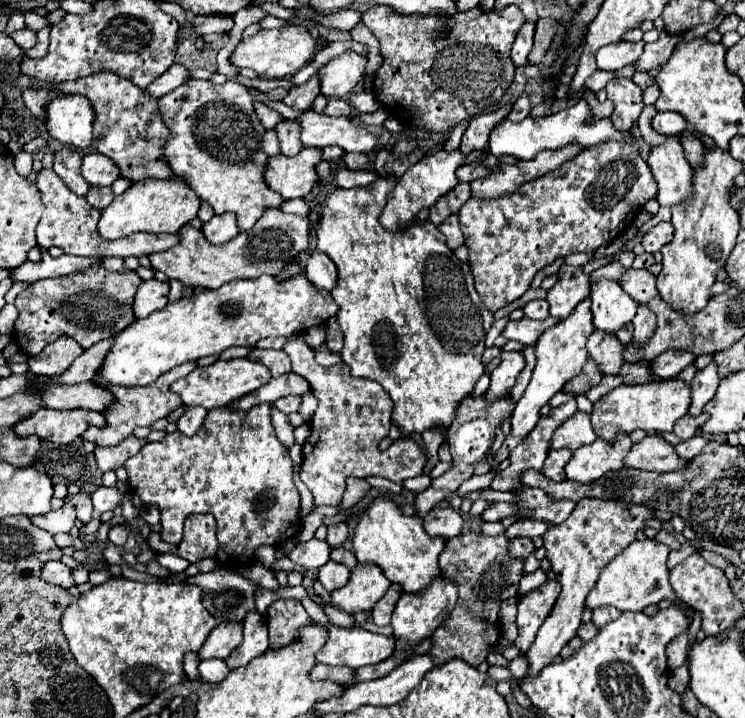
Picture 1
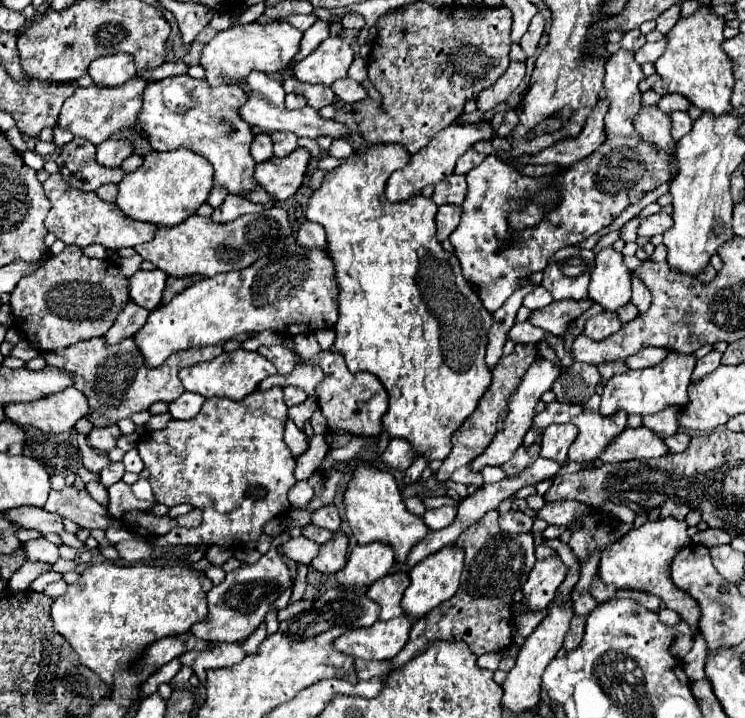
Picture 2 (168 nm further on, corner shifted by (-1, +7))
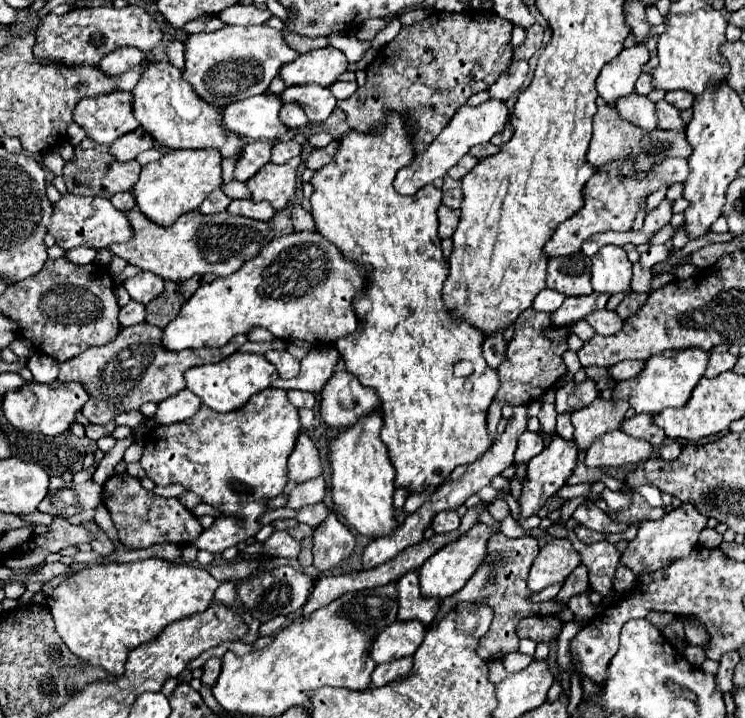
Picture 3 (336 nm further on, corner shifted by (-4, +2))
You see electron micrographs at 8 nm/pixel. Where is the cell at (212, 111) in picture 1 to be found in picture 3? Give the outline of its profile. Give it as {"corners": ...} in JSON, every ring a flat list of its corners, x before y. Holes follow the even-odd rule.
{"corners":[[149,61,145,63,139,83,131,91,133,95,133,113,135,119,151,131,153,139,167,147,167,149,209,149,215,147,221,151,223,157,241,155,241,139,235,133,229,133,227,129,219,127,221,109,219,107,207,107,195,91,191,91,191,85,187,85,181,77,181,71,173,67,167,61]]}

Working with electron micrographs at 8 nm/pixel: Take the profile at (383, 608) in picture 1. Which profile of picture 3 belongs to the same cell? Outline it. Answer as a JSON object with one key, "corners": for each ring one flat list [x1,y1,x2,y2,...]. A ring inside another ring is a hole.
{"corners":[[417,569,405,573,403,579,397,581,397,591,399,591,399,613,397,613,399,621,419,619,421,623,429,625,435,619,439,611,439,599,425,599,421,595]]}

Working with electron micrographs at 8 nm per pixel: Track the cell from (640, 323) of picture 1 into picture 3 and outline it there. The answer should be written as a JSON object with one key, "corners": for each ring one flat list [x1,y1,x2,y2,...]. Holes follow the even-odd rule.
{"corners":[[635,263,635,265,633,265,633,279,631,279,631,289,633,289,635,293,649,293,651,279,653,279,653,273,651,273,651,269,643,267,641,263]]}

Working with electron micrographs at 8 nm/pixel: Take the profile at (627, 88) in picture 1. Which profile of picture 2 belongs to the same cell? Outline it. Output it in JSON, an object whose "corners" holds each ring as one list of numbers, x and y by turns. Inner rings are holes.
{"corners":[[620,50,608,58,604,78,606,96,610,100,610,110,604,118,606,140,590,156,560,170,560,174,528,178,512,166,506,166,494,154,486,156,480,166,466,174,468,194,462,204,460,224,452,232,450,242,456,248,464,276,468,282,478,286,478,294,488,312,496,312,520,286,520,280,544,270,556,250,574,246,596,234,624,208,638,202,648,190,668,182,668,158,658,150,652,150,652,146,644,146,644,140,634,128,634,116,642,106,642,94,638,90,638,82,642,78,644,74,634,62,634,54],[544,188,558,190,558,204,544,214,536,228,524,228,510,234,510,212,524,210]]}

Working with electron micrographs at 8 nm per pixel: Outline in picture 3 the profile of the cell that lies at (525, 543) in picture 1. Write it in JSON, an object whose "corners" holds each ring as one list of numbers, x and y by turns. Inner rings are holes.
{"corners":[[495,499,495,501,491,501,491,503,487,505,487,511,491,513,491,517,493,517,495,521,503,521,503,519,507,517,507,513,509,513,509,505,507,505,503,499]]}

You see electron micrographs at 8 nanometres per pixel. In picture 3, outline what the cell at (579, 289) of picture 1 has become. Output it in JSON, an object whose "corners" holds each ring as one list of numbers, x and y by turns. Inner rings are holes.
{"corners":[[583,253,555,257,547,263,547,287,563,295,589,295,591,287,591,259]]}

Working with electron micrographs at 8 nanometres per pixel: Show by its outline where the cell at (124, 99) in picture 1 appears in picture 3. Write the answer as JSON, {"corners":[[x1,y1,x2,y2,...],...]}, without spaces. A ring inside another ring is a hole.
{"corners":[[119,47,115,51,111,51,109,55,105,55,99,63,99,67,107,73,107,75,121,75,125,71,129,71,131,67,135,67,137,63,141,63,145,59,145,53,139,51,137,47]]}

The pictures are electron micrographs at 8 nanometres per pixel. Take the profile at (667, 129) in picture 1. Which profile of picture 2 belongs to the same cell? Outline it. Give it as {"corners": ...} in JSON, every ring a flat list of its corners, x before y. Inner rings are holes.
{"corners":[[666,94,662,96,662,100,658,102,658,108,664,112,664,114,672,114,672,112,688,112,690,108,690,102,680,96,680,94]]}

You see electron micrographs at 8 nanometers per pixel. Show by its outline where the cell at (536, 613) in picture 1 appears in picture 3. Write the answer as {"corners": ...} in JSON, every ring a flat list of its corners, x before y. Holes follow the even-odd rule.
{"corners":[[553,539,541,547,529,573,529,589,543,591,549,585,561,583,579,565,579,553,569,539]]}

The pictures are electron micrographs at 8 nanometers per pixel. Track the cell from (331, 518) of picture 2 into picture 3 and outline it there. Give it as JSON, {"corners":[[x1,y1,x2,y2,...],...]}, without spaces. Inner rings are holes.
{"corners":[[315,503,315,505,307,505,307,507,301,507,297,511,297,521,299,523,307,523,311,527,317,527,319,523,323,523,323,519,327,517,327,507,323,503]]}

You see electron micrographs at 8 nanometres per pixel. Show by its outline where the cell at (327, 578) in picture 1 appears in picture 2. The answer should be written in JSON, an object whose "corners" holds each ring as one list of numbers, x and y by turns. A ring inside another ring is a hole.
{"corners":[[338,530,334,542,322,544,320,556,312,560,312,568,322,574,336,574,346,566,346,556,348,556,348,538]]}

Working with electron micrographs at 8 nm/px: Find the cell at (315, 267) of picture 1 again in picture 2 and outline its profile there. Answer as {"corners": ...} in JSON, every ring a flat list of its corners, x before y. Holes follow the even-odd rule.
{"corners":[[304,222,298,230,298,244,306,250,328,250,326,242,326,232,320,224,316,222]]}

